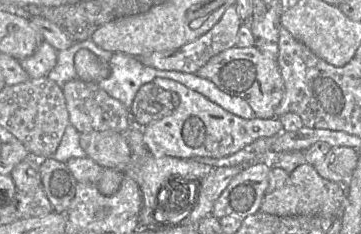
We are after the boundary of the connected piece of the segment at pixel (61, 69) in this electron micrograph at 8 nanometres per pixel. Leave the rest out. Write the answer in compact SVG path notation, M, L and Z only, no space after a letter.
M91 39L76 42L69 48L58 51L56 64L47 77L62 88L67 82L78 78L74 59L81 49L87 49L105 61L109 61L113 54L111 51L101 49Z

